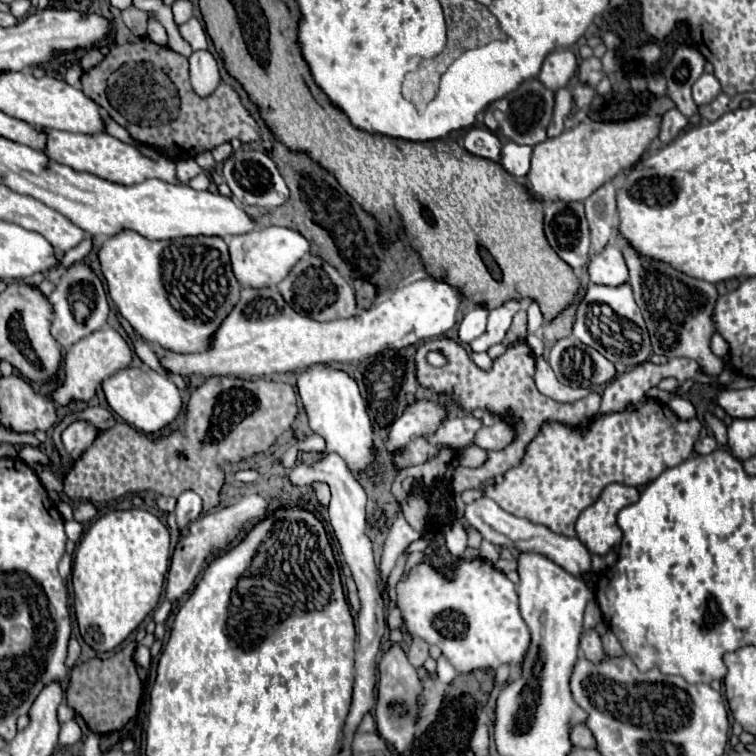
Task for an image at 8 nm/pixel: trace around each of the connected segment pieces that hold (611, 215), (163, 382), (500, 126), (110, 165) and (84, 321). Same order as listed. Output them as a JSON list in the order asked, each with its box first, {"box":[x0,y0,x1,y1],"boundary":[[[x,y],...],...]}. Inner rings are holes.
[{"box":[584,182,616,254],"boundary":[[[606,182],[596,192],[592,192],[584,200],[586,220],[590,226],[590,240],[592,240],[592,254],[600,254],[604,246],[612,240],[616,230],[616,210],[614,210],[614,182]]]},{"box":[102,368,182,432],"boundary":[[[122,368],[116,374],[102,380],[102,392],[106,396],[108,406],[130,426],[142,432],[158,432],[166,424],[170,424],[180,408],[182,408],[182,396],[180,390],[162,374],[154,370],[142,370],[142,368]]]},{"box":[484,78,554,146],"boundary":[[[534,78],[534,80],[520,84],[514,92],[504,96],[502,100],[492,102],[484,112],[484,124],[488,126],[490,132],[494,132],[498,136],[506,136],[508,140],[512,140],[516,144],[534,146],[548,138],[546,128],[552,120],[552,108],[554,108],[554,92],[546,90],[546,86],[542,86],[542,82],[538,82],[538,78]],[[494,112],[502,112],[504,116],[496,118]]]},{"box":[46,130,180,184],"boundary":[[[50,130],[50,142],[46,148],[46,156],[54,158],[58,164],[70,166],[76,172],[88,172],[94,176],[100,176],[104,180],[110,182],[118,182],[118,184],[138,184],[142,180],[148,178],[158,178],[162,182],[170,182],[170,184],[180,184],[180,180],[176,178],[176,164],[162,156],[158,160],[150,160],[148,156],[142,156],[134,146],[120,142],[118,138],[102,132],[102,134],[72,134],[72,132],[62,132],[62,130]]]},{"box":[48,262,110,348],"boundary":[[[82,262],[72,264],[62,274],[54,292],[48,296],[48,302],[52,302],[52,310],[54,310],[54,320],[52,320],[50,332],[52,332],[54,340],[64,348],[72,346],[74,342],[78,342],[86,334],[100,330],[106,324],[106,318],[110,312],[102,280],[94,274],[94,270],[90,266],[86,266]]]}]

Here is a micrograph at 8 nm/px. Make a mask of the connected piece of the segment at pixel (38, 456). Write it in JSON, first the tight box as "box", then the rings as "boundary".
{"box":[18,446,50,470],"boundary":[[[24,446],[19,451],[18,457],[30,467],[34,467],[35,464],[39,463],[43,465],[46,469],[50,470],[50,459],[36,447],[33,448],[31,446]]]}

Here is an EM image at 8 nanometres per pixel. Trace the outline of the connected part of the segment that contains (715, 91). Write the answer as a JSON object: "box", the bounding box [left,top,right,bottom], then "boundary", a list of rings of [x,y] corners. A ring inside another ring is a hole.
{"box":[692,74,720,106],"boundary":[[[702,74],[692,86],[692,98],[698,106],[710,104],[720,94],[720,82],[712,74]]]}

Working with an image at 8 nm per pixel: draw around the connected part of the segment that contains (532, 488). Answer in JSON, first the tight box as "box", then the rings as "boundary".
{"box":[482,400,700,536],"boundary":[[[642,400],[624,412],[594,418],[586,436],[576,428],[546,422],[534,442],[530,442],[522,464],[510,468],[502,484],[492,484],[482,490],[518,518],[542,524],[562,536],[576,536],[574,522],[578,514],[592,506],[608,484],[646,486],[666,468],[678,466],[692,456],[700,428],[698,418],[688,422],[680,420],[666,404],[656,400]]]}

